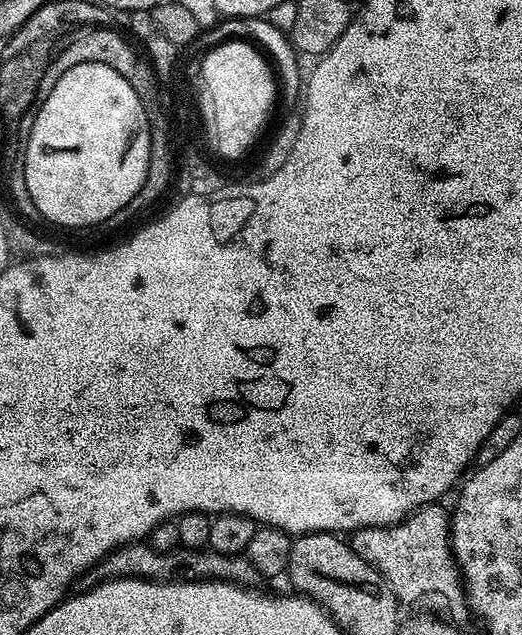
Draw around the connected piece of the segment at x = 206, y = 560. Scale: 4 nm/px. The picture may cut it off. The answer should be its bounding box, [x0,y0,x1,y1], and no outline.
[75,543,263,591]

